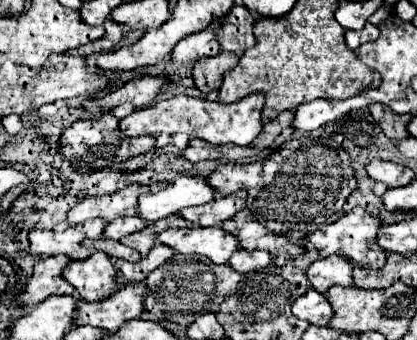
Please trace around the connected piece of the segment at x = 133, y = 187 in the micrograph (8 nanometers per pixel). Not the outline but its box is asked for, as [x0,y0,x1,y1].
[67,184,141,226]

